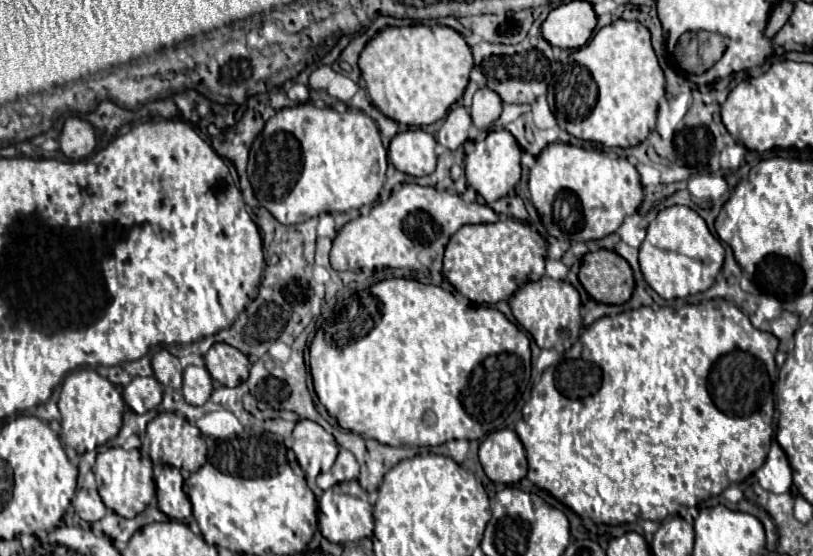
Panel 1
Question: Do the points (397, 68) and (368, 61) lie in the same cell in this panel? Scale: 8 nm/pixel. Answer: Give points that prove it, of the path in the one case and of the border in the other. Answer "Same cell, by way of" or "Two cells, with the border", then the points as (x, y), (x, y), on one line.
Same cell, by way of (384, 73)

